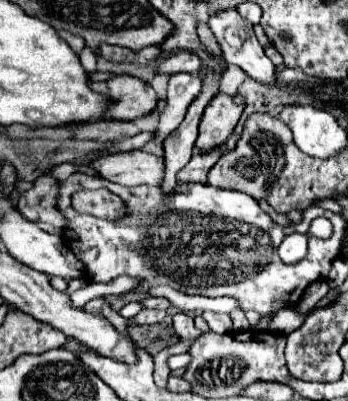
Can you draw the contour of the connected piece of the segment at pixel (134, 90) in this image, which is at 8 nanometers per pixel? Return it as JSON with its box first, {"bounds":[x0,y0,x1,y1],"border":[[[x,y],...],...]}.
{"bounds":[92,74,158,120],"border":[[[118,74],[106,82],[92,82],[92,90],[112,96],[116,104],[106,116],[114,120],[136,120],[158,108],[158,94],[154,88],[134,76]]]}

